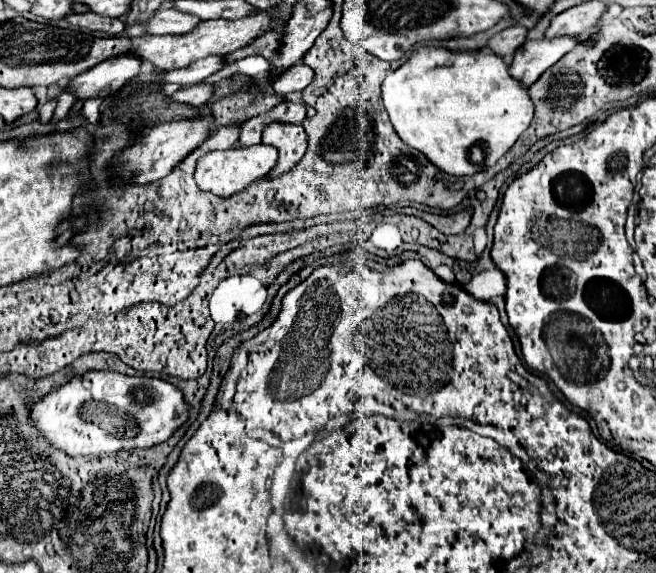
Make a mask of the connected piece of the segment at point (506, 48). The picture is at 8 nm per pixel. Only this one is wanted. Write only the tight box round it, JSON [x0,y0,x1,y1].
[488,25,528,57]

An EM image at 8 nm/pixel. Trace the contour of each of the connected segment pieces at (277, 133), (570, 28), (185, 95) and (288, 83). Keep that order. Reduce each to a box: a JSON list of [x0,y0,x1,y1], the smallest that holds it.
[[262,121,306,177],[546,1,606,39],[172,85,212,107],[274,63,314,95]]

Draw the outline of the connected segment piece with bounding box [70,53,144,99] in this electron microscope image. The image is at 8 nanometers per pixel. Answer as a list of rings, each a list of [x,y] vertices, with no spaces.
[[[122,53],[118,57],[110,57],[94,65],[90,71],[78,75],[70,83],[70,91],[74,91],[78,99],[116,93],[122,85],[126,85],[132,77],[140,73],[142,65],[144,61],[136,53]]]

